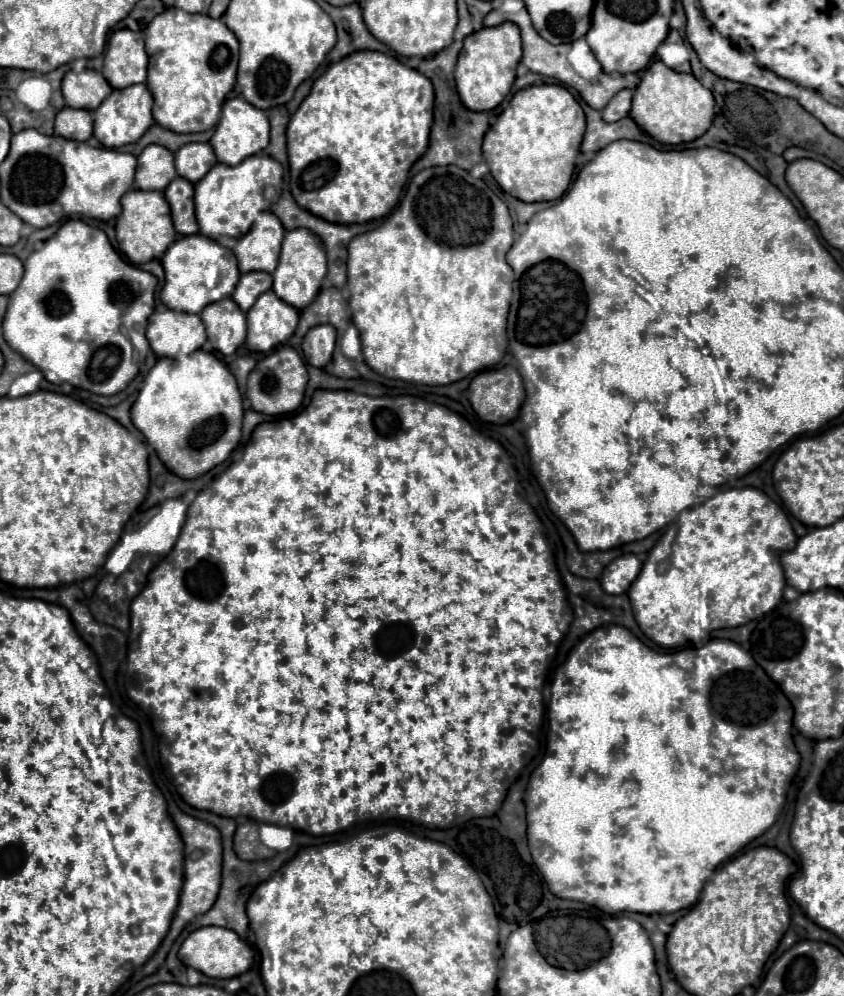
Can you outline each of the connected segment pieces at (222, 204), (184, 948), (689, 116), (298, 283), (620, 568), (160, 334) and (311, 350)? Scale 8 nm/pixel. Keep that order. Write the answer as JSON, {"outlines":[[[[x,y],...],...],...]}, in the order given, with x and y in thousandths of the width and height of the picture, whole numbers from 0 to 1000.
{"outlines":[[[[316,155],[295,157],[281,167],[255,165],[255,169],[250,169],[250,173],[245,173],[245,177],[231,185],[231,215],[236,233],[252,241],[259,241],[264,237],[283,239],[293,235],[305,215],[319,211],[331,201],[333,181],[333,165]]],[[[241,930],[231,936],[226,936],[219,946],[212,952],[212,964],[219,970],[226,970],[236,976],[241,976],[248,982],[276,982],[288,976],[293,976],[300,968],[302,956],[295,948],[290,948],[278,936],[271,932],[259,932],[259,930]]],[[[776,60],[762,74],[759,84],[750,94],[750,108],[745,116],[752,124],[783,145],[807,145],[833,137],[847,116],[847,100],[842,90],[833,88],[821,74],[807,74]]],[[[352,229],[338,235],[331,265],[323,273],[323,293],[340,305],[345,305],[352,311],[359,311],[371,303],[380,289],[380,281],[387,275],[387,261],[383,253],[383,245],[378,237],[373,237],[364,229]]],[[[738,556],[729,560],[712,576],[712,588],[719,596],[738,596],[755,580],[759,572],[759,564],[752,556]]],[[[191,309],[179,315],[174,341],[186,357],[217,359],[236,351],[245,337],[233,315]]],[[[392,325],[368,329],[357,343],[357,351],[359,351],[364,365],[373,369],[387,367],[397,351],[397,329]]]]}

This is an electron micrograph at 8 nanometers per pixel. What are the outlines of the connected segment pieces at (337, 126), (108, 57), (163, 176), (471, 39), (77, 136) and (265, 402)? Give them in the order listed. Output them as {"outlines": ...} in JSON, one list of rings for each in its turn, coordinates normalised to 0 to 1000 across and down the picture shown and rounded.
{"outlines":[[[[418,52],[416,56],[409,56],[406,60],[392,64],[390,70],[371,82],[366,96],[357,102],[357,106],[352,108],[352,112],[347,114],[347,118],[340,127],[340,153],[342,153],[342,175],[345,175],[342,189],[345,189],[347,199],[352,201],[352,205],[357,209],[361,209],[368,215],[373,215],[387,223],[395,223],[395,225],[430,225],[430,223],[459,217],[475,197],[475,191],[477,191],[477,185],[482,183],[487,165],[494,159],[499,159],[501,153],[506,151],[511,122],[513,122],[513,84],[508,78],[504,78],[499,72],[475,64],[466,56],[459,56],[451,52]]],[[[146,28],[132,34],[122,62],[122,76],[132,88],[150,88],[172,82],[174,64],[177,56],[165,32]]],[[[188,145],[174,147],[162,157],[160,187],[165,191],[193,191],[210,177],[205,155]]],[[[598,22],[586,28],[570,28],[568,32],[553,36],[539,68],[539,84],[549,106],[553,106],[560,112],[579,112],[589,108],[608,86],[610,68],[615,60],[617,60],[617,36],[615,28],[605,22]]],[[[89,108],[70,110],[70,114],[65,118],[65,135],[75,137],[79,141],[103,143],[108,139],[108,135],[110,135],[108,112],[89,110]]],[[[331,349],[314,357],[295,376],[290,396],[297,402],[300,412],[321,418],[341,418],[346,414],[351,416],[357,411],[361,388],[364,388],[364,369],[357,357],[347,349]]]]}

